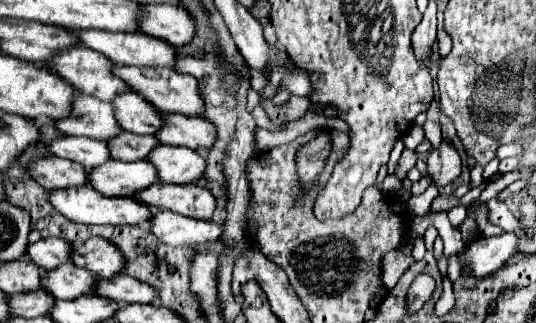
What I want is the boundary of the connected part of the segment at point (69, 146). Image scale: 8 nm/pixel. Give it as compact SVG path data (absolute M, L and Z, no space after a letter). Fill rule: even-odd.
M62 137L50 145L50 151L56 157L66 157L70 161L78 161L84 167L100 167L110 161L108 141L96 141L88 137Z

